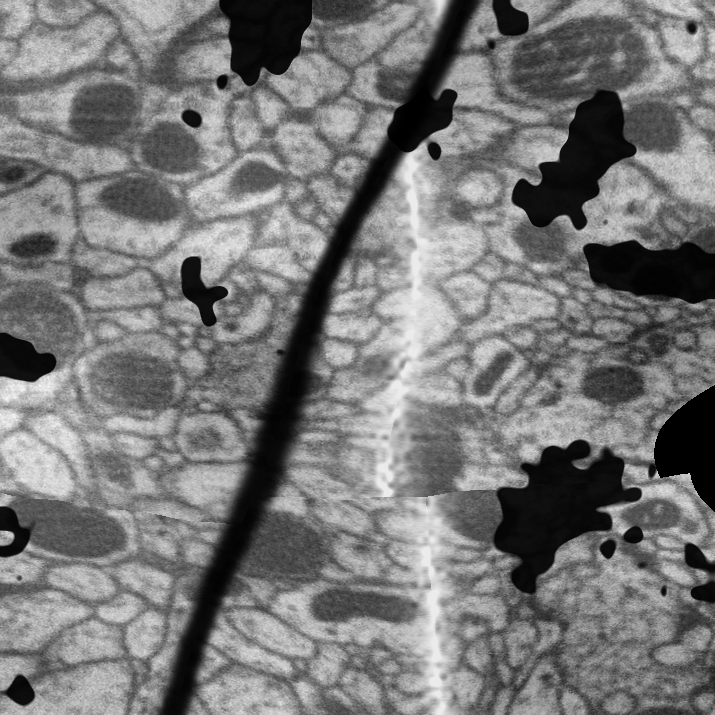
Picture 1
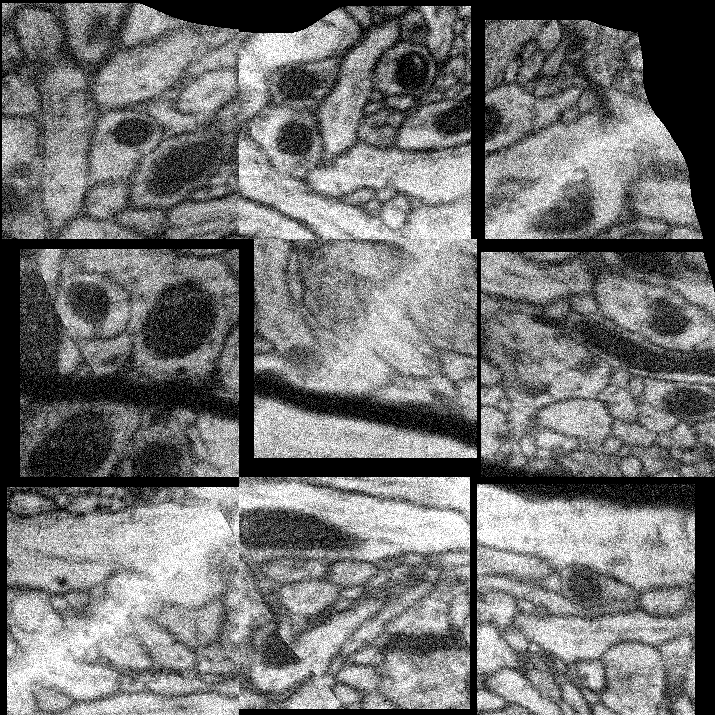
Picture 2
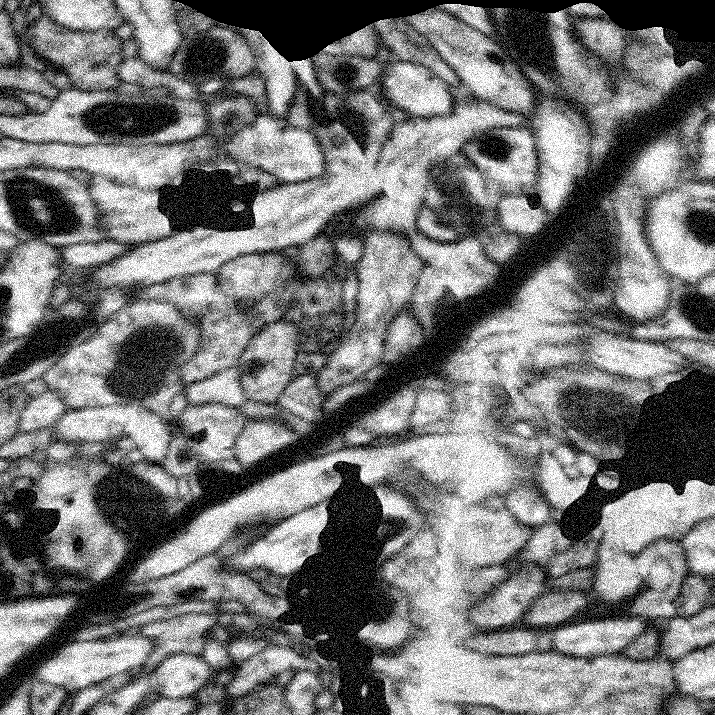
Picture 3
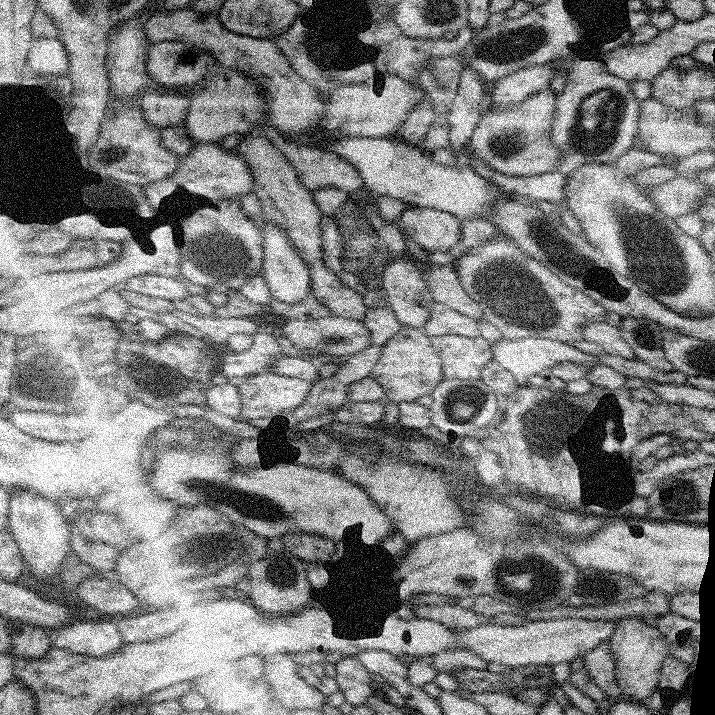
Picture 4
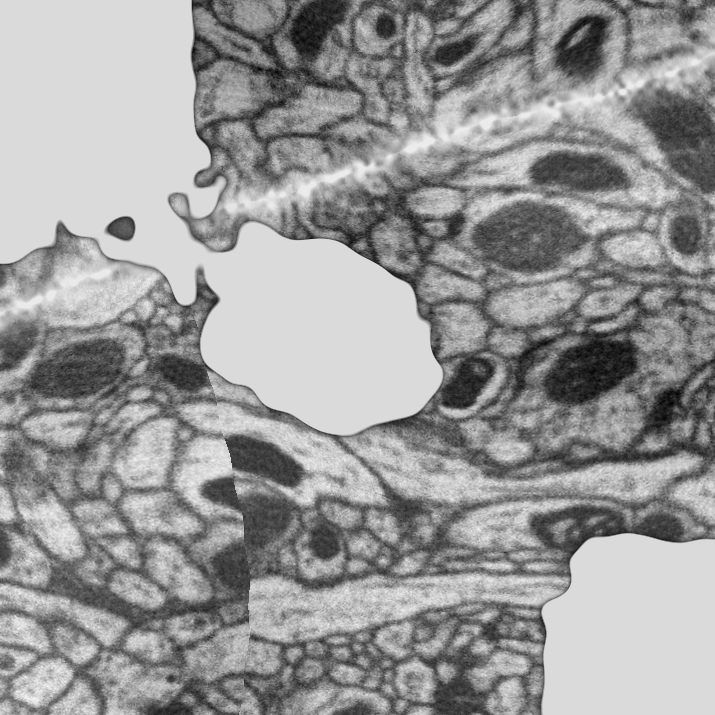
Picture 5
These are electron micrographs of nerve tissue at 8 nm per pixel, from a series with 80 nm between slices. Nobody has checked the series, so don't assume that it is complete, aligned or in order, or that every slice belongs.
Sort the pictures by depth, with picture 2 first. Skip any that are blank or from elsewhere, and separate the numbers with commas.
2, 3, 4, 5, 1

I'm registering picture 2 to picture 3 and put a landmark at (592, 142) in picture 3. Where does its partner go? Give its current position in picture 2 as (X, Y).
(45, 119)

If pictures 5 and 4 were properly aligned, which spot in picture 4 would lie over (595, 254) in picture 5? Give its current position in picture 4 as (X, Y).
(565, 327)

